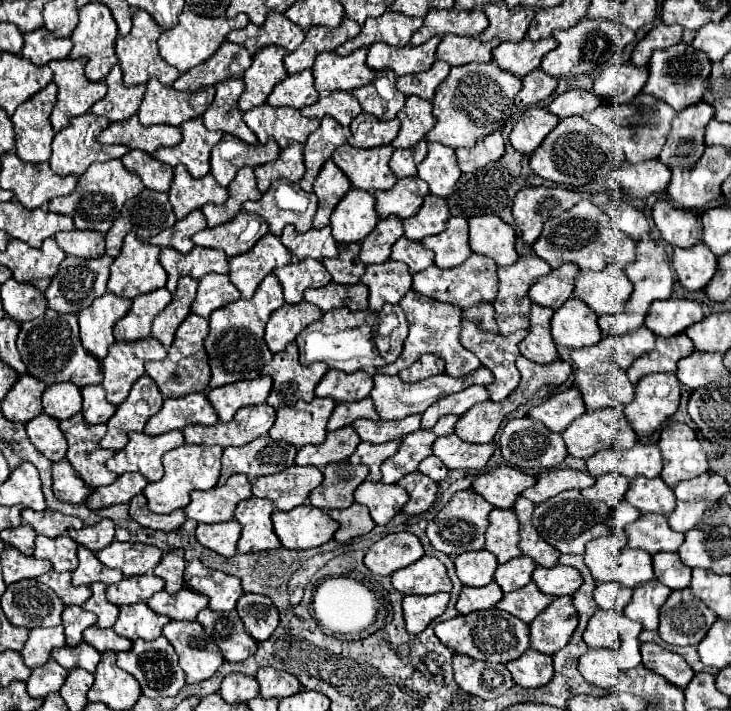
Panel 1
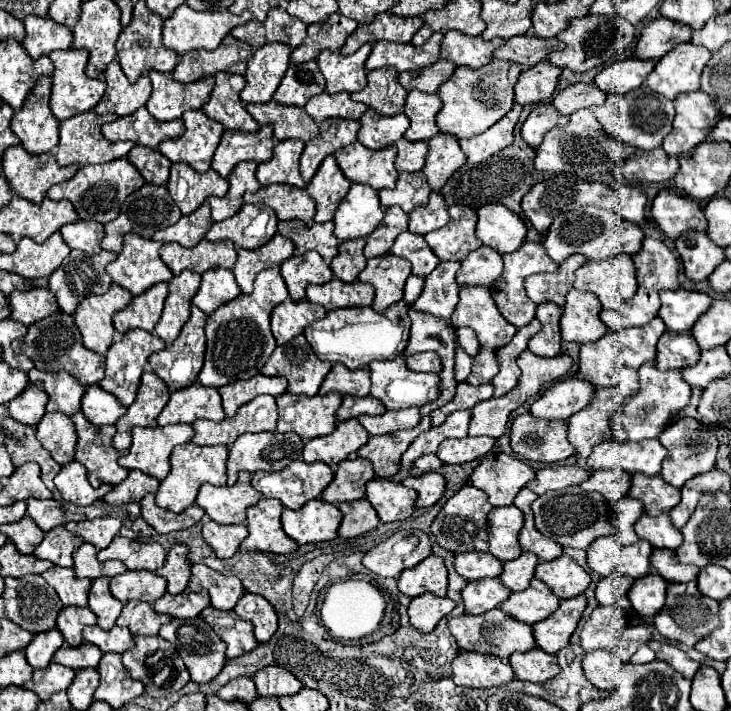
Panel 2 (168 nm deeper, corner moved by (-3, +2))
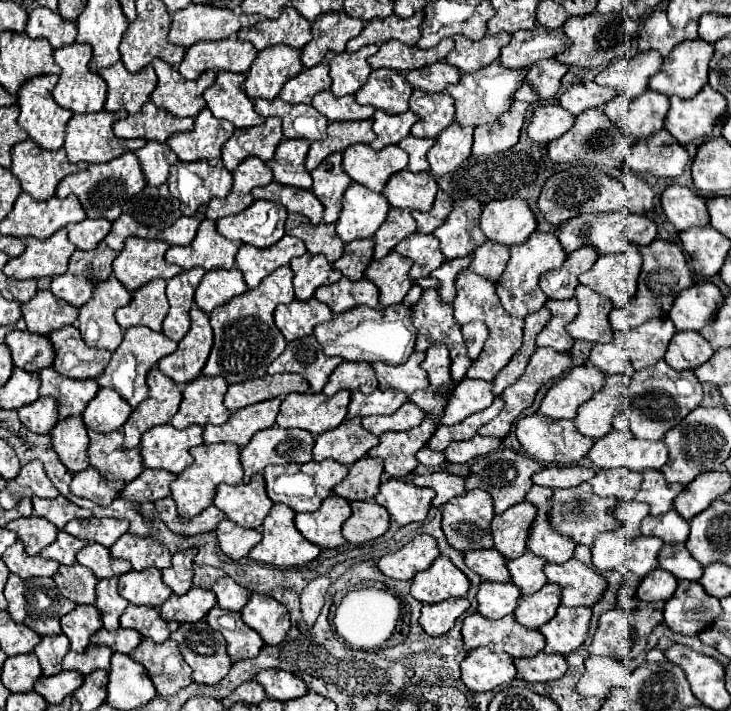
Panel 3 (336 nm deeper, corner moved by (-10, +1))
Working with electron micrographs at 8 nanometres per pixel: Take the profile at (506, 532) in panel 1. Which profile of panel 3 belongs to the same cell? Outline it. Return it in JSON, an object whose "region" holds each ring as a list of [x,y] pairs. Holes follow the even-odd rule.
{"region":[[[525,501],[493,517],[491,529],[493,529],[495,549],[505,559],[517,559],[527,551],[525,541],[533,519],[535,519],[535,507]]]}

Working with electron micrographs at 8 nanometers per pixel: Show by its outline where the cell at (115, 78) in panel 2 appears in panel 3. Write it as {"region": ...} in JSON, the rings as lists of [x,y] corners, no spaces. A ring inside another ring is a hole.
{"region":[[[121,61],[113,63],[107,69],[101,69],[99,75],[107,83],[107,101],[105,111],[121,111],[125,109],[129,115],[139,113],[141,105],[149,101],[155,85],[157,75],[151,65],[141,69],[139,73],[129,73]]]}

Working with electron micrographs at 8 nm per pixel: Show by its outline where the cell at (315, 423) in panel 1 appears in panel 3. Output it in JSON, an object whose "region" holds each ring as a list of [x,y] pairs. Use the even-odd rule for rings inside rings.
{"region":[[[339,391],[333,397],[323,393],[291,393],[281,403],[277,425],[285,429],[299,427],[317,437],[345,419],[347,405],[349,391]]]}

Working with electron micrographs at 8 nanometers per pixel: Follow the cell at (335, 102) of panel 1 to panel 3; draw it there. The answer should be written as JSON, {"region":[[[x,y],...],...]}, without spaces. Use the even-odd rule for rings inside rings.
{"region":[[[321,91],[313,97],[313,107],[325,115],[329,121],[351,121],[351,119],[369,119],[373,115],[373,107],[359,105],[355,95],[335,97],[331,91]]]}

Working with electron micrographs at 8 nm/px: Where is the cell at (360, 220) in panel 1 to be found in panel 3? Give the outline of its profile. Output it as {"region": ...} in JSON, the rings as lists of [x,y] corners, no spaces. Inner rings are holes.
{"region":[[[353,181],[343,197],[343,211],[337,221],[337,235],[345,243],[373,237],[385,221],[387,211],[389,203],[381,193],[375,193]]]}

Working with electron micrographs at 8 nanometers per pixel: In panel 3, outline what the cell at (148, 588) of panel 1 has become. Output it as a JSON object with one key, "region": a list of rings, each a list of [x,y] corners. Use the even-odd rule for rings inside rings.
{"region":[[[155,567],[129,571],[119,577],[119,595],[133,605],[161,607],[171,593],[173,591],[161,579],[161,571]]]}

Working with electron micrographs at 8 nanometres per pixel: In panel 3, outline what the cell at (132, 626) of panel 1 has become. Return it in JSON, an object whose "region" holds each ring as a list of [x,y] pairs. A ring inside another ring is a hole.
{"region":[[[129,605],[121,617],[121,627],[127,629],[135,629],[139,631],[143,637],[149,637],[157,643],[167,641],[169,635],[179,627],[179,623],[175,621],[163,621],[159,615],[157,607],[137,607],[137,605]]]}

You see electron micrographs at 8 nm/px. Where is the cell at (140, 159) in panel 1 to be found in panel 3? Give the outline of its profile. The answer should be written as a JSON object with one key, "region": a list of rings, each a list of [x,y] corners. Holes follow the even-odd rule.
{"region":[[[147,141],[147,145],[143,149],[135,151],[135,155],[139,157],[147,185],[151,185],[151,187],[163,185],[169,177],[171,165],[175,165],[179,161],[179,157],[169,149],[169,145],[159,143],[159,141]]]}

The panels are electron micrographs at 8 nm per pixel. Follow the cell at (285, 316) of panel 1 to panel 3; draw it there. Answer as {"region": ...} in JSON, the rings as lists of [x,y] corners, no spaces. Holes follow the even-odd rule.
{"region":[[[293,299],[293,303],[279,305],[275,309],[275,325],[279,327],[287,341],[311,335],[315,325],[331,319],[333,319],[331,309],[325,303],[319,303],[317,299],[309,301]]]}

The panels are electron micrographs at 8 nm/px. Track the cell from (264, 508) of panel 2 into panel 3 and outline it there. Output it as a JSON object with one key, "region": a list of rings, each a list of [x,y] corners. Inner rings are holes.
{"region":[[[275,503],[263,521],[263,539],[249,551],[249,559],[271,563],[277,567],[297,567],[313,561],[321,547],[309,543],[293,523],[295,513]]]}

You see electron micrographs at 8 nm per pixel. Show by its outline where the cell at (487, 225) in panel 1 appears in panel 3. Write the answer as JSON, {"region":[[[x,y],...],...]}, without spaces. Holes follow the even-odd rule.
{"region":[[[519,197],[491,201],[483,207],[481,213],[481,229],[487,239],[503,243],[507,247],[525,243],[535,227],[535,215]]]}

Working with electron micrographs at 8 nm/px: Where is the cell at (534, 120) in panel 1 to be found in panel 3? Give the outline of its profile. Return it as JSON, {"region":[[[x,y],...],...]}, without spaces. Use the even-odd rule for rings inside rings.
{"region":[[[549,103],[535,109],[527,133],[535,143],[547,145],[549,141],[567,133],[573,127],[573,123],[575,123],[575,115],[565,111],[559,103]]]}

